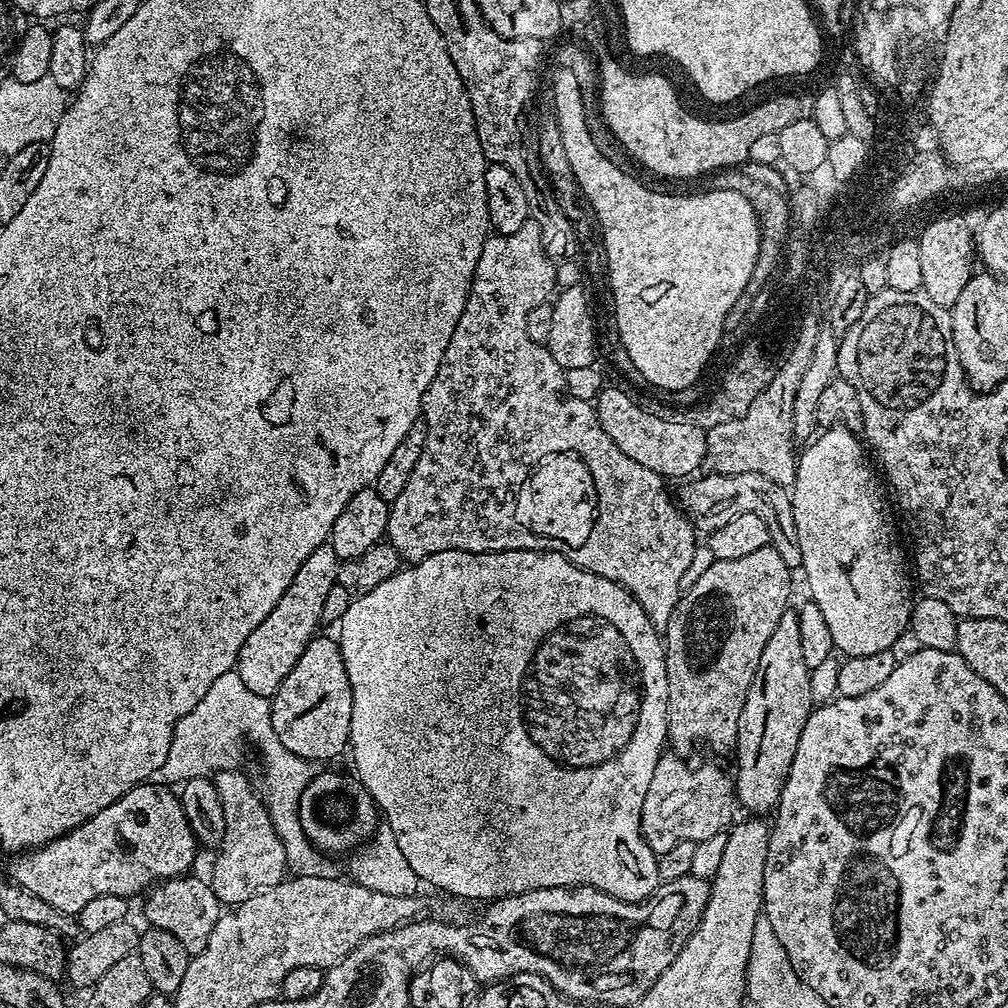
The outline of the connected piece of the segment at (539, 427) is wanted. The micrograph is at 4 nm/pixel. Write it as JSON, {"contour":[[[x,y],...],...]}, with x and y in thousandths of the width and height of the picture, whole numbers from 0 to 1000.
{"contour":[[[523,218],[518,228],[510,228],[510,232],[485,233],[484,239],[478,244],[478,252],[474,256],[474,264],[470,268],[470,276],[466,284],[466,292],[462,296],[462,304],[458,308],[458,315],[454,315],[454,323],[450,323],[450,331],[446,331],[446,343],[442,343],[442,351],[435,363],[435,371],[431,371],[431,379],[421,392],[419,415],[425,424],[421,436],[419,454],[415,454],[415,462],[411,462],[411,470],[407,470],[407,478],[403,478],[403,486],[388,497],[385,506],[384,539],[395,546],[398,557],[414,560],[427,550],[435,550],[438,546],[458,546],[478,550],[479,548],[555,548],[567,560],[580,563],[583,567],[593,569],[613,581],[617,581],[641,605],[645,617],[653,625],[663,622],[669,609],[671,599],[675,596],[677,584],[677,568],[685,562],[685,554],[688,554],[688,546],[692,542],[691,525],[687,523],[678,503],[667,497],[663,489],[660,473],[649,466],[641,466],[637,458],[629,458],[629,454],[617,450],[613,442],[597,427],[597,419],[593,415],[588,398],[569,395],[563,389],[560,378],[561,366],[550,359],[546,347],[536,341],[524,330],[524,313],[531,302],[543,299],[552,286],[552,268],[550,259],[540,251],[538,236],[534,228],[534,220]]]}

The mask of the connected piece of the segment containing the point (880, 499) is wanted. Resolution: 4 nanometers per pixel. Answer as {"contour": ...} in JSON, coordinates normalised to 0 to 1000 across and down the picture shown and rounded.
{"contour":[[[818,425],[799,444],[802,445],[793,449],[790,458],[790,476],[784,491],[788,502],[788,518],[792,522],[792,538],[796,538],[796,568],[806,586],[805,598],[810,599],[819,612],[825,641],[830,648],[837,647],[833,649],[838,652],[871,649],[871,645],[884,643],[887,633],[891,633],[891,629],[902,622],[907,596],[907,575],[898,549],[896,552],[885,541],[884,532],[889,524],[885,521],[886,505],[878,481],[854,434],[842,425]]]}

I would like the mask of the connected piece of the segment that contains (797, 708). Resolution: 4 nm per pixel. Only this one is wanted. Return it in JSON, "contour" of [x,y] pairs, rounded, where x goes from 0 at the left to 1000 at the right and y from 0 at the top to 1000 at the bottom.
{"contour":[[[783,605],[776,609],[768,629],[764,629],[764,637],[760,637],[760,645],[756,645],[748,677],[744,677],[744,688],[740,688],[740,700],[736,700],[736,712],[732,712],[728,743],[728,781],[733,801],[742,805],[739,807],[762,808],[774,797],[776,780],[784,768],[788,748],[792,744],[792,732],[796,732],[796,720],[800,720],[800,712],[808,701],[804,688],[804,673],[804,664],[796,654],[796,628],[792,625],[792,613],[789,606]]]}

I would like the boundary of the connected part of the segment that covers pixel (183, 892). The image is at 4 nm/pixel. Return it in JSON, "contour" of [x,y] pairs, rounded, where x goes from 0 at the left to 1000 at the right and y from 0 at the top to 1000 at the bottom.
{"contour":[[[184,867],[174,873],[164,873],[154,878],[146,886],[145,892],[147,894],[143,897],[143,909],[150,920],[173,927],[173,931],[177,931],[177,935],[185,938],[188,949],[204,942],[204,935],[208,935],[208,927],[220,907],[214,882],[207,874],[205,877],[204,874],[197,873],[194,867]]]}

